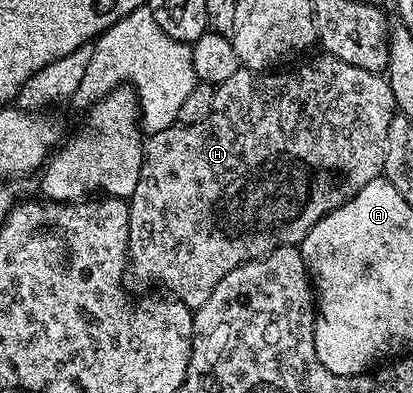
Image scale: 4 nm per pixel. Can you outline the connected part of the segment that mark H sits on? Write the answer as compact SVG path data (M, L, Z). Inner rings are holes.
M320 54L314 60L298 66L294 72L289 70L270 70L253 72L249 68L238 67L227 82L216 85L215 106L203 122L183 124L160 130L144 141L145 160L141 163L139 182L133 195L128 197L129 206L129 262L128 271L143 283L162 284L168 295L174 300L181 300L187 307L197 309L211 298L211 290L219 281L231 274L239 265L271 254L284 244L300 245L305 235L331 210L343 206L356 192L363 190L367 182L378 179L385 171L385 147L387 146L387 126L397 112L395 94L391 94L388 79L380 72L368 72L359 66L351 66L339 58Z

